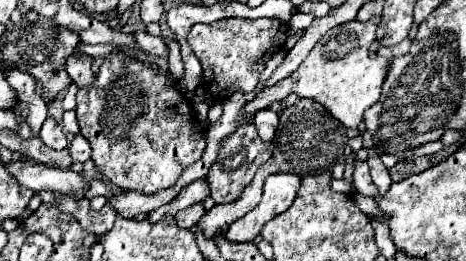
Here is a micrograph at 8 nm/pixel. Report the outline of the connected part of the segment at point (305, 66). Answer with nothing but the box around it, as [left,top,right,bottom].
[242,20,390,128]

